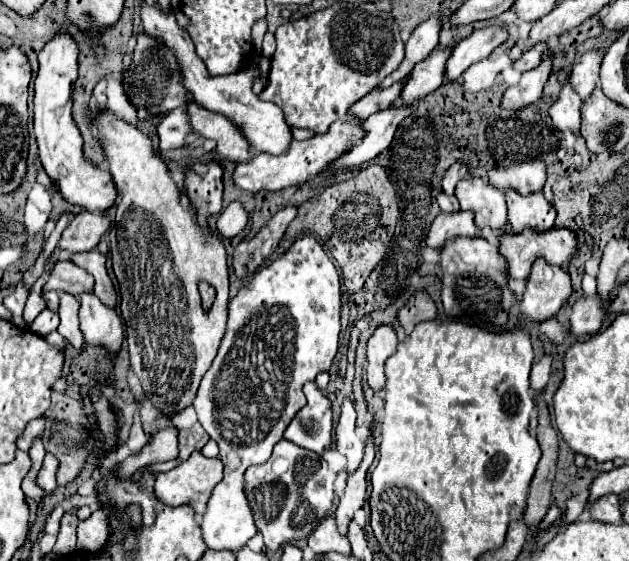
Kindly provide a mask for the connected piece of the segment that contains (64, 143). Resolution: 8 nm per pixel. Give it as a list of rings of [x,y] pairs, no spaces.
[[[60,27],[54,37],[38,53],[38,77],[34,81],[34,133],[40,149],[40,161],[58,193],[72,205],[88,211],[108,211],[118,189],[110,173],[102,173],[92,161],[82,155],[82,135],[72,119],[72,85],[78,79],[78,45],[66,27]]]

